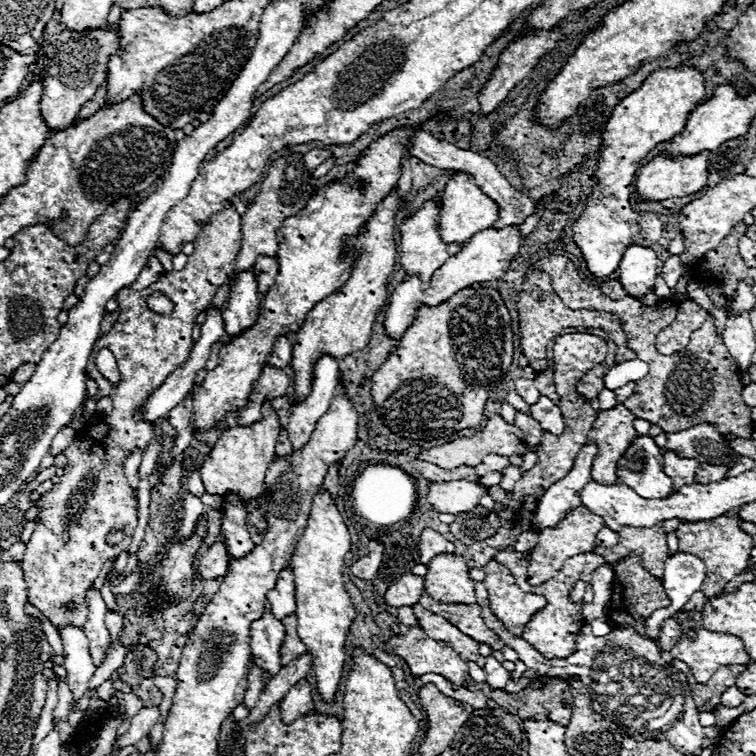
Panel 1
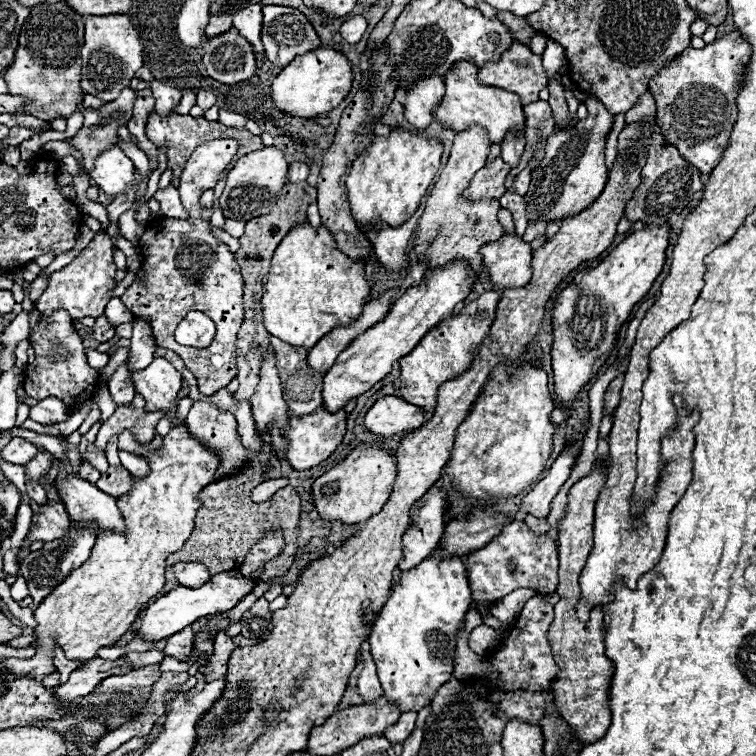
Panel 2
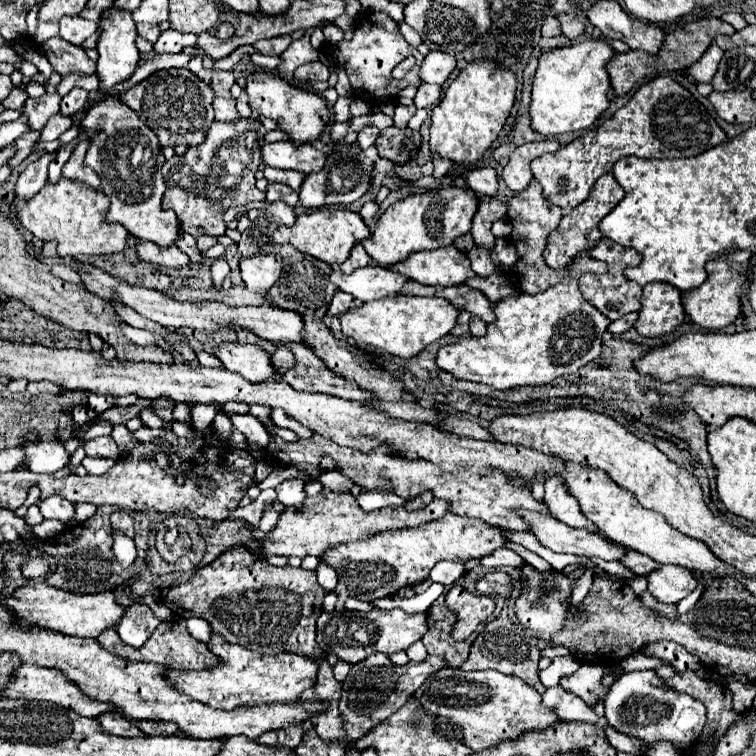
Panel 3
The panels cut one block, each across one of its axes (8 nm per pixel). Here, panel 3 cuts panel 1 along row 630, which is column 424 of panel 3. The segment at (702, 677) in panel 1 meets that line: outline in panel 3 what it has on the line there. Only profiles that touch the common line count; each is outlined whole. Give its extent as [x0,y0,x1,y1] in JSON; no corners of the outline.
[414,668,560,750]

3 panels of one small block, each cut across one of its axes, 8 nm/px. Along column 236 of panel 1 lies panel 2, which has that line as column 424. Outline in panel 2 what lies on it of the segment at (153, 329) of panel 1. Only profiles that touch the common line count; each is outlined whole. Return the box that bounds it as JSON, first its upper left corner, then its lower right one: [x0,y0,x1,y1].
[414,124,504,272]

